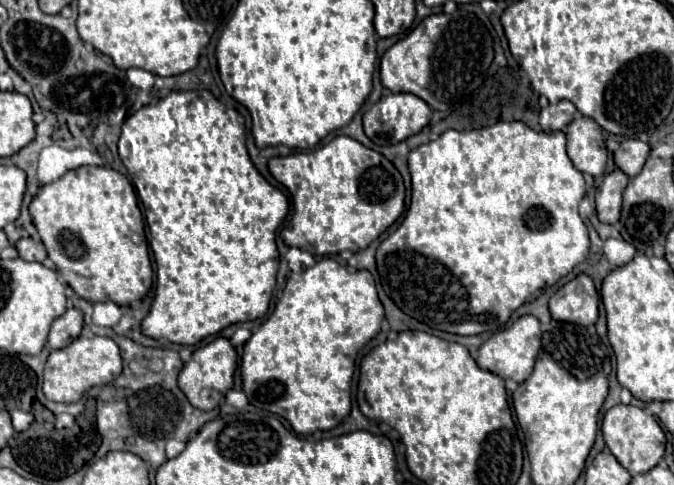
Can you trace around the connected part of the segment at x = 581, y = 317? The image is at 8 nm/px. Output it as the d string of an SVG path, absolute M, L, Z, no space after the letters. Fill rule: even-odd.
M580 274L566 282L552 298L550 312L554 320L590 326L598 320L598 292L590 276Z

